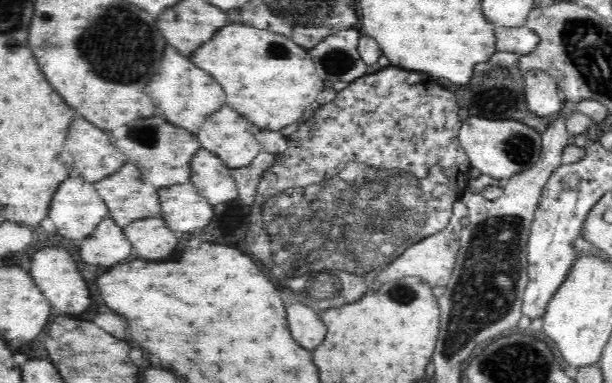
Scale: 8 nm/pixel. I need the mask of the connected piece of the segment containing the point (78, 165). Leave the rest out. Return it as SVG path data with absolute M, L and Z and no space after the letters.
M73 119L66 138L66 151L73 161L74 174L98 183L124 167L127 158L110 142L110 134L86 119Z

